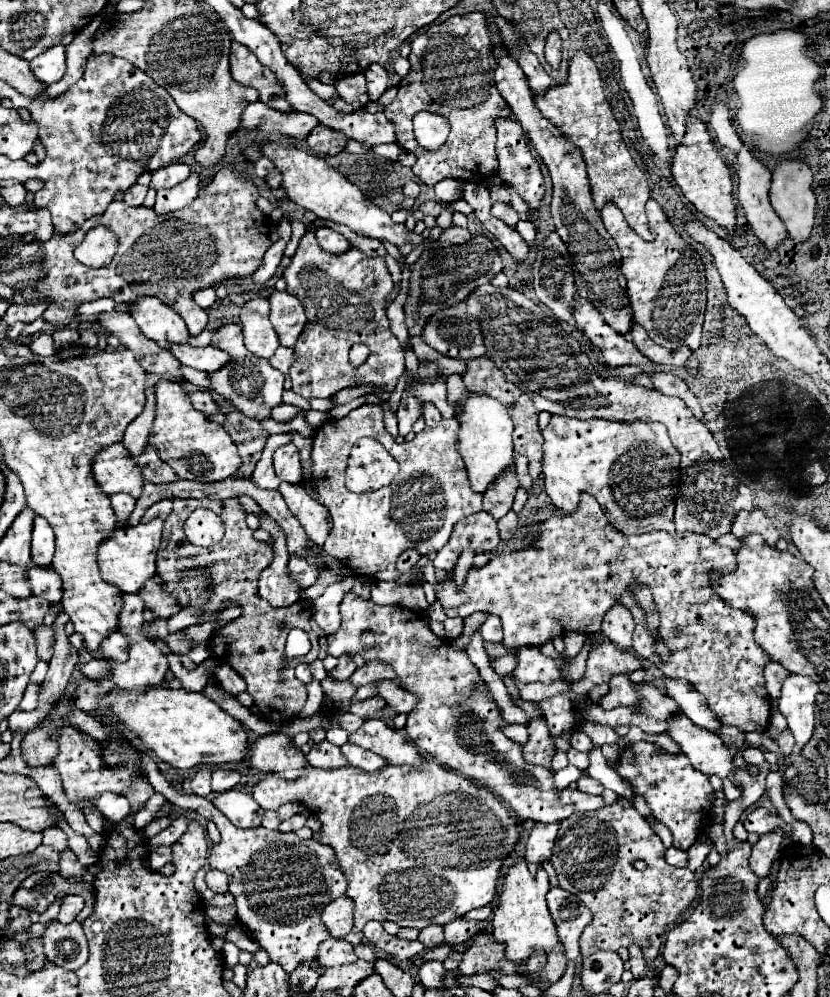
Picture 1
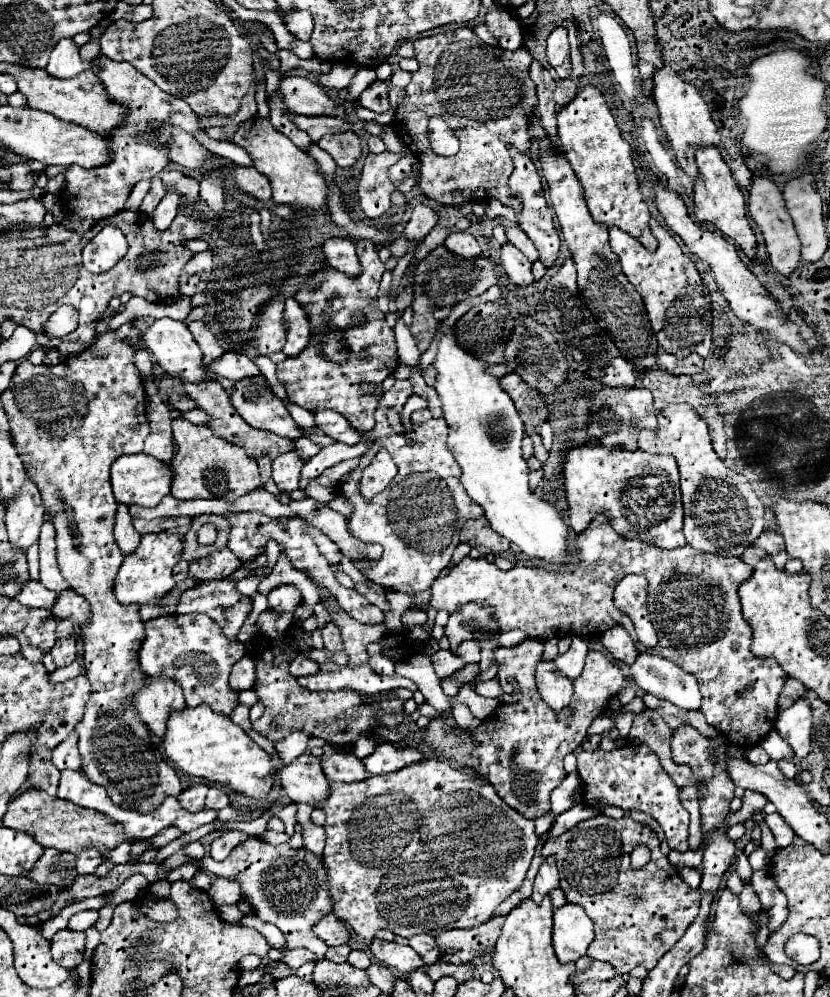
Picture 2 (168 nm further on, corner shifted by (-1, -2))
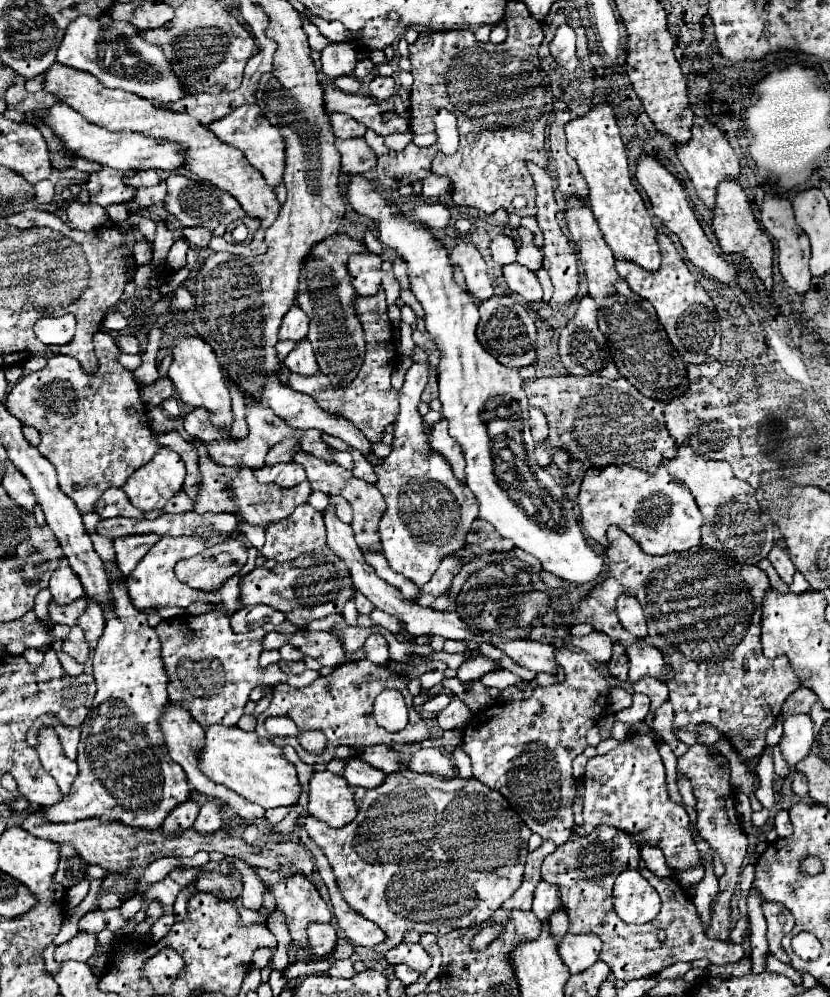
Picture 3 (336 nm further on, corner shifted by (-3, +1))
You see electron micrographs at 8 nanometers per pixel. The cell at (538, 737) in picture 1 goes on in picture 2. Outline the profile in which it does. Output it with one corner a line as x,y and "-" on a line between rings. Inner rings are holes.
527,638
513,648
495,650
497,677
503,691
512,693
514,686
509,684
508,679
515,679
521,690
521,698
511,704
499,704
499,708
495,708
495,712
489,716
487,726
481,724
475,728
475,748
471,752
471,760
467,762
467,768
485,778
511,808
529,820
537,820
551,812
549,796
567,776
563,770
563,758
583,744
587,728
597,716
605,714
609,698
627,686
621,668
609,662
605,654
591,650
581,676
573,680
575,692
571,704
555,712
543,702
535,686
535,668
543,650
544,642
535,638

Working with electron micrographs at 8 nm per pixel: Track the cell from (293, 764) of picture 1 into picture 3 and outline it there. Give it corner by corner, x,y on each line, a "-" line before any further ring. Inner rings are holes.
315,771
309,779
309,815
325,821
331,827
341,827
357,815
353,787
341,775

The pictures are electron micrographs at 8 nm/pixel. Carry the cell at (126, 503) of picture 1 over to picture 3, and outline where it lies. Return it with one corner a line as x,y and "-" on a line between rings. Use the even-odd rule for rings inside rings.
125,535
115,539
115,555
119,571
127,577
135,565
141,561
141,557
151,549
151,545
157,543
157,535

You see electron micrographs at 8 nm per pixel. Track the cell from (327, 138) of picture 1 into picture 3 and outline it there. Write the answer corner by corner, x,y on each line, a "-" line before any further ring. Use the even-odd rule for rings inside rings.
365,137
337,139
335,147
341,153
341,173
357,175
375,167
377,159
373,149
367,145

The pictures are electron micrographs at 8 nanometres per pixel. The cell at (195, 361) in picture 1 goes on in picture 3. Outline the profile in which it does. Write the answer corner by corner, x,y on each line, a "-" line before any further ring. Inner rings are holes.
275,373
265,375
263,401
265,401
277,415
285,417
285,421
289,421
289,425
295,425
297,429
315,427
315,429
319,429
319,431
323,431
323,433
329,433
329,435
333,435
333,437
339,437
339,439
343,439
345,443
349,443
353,449
361,451
361,453
375,465
377,457
371,455
371,443
367,441
367,437
365,437
349,419
339,417
339,415
329,415
325,409
319,409
319,405
317,405
309,395
303,395
303,393
299,393
299,391
289,389
289,387
279,379
279,375
275,375

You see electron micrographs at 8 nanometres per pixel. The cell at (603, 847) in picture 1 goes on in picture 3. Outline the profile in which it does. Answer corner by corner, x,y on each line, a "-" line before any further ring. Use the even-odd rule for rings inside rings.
615,829
615,837
609,841
593,839
593,833
591,835
575,833
567,839
567,843
559,845
551,855
547,855
541,865
541,877
557,885
561,891
561,901
569,915
569,931
595,933
603,941
599,959
611,967
617,979
631,981
649,977
677,961
695,961
707,957
713,965
727,965
739,961
741,957
747,957
741,945
707,939
695,903
687,895
687,891
671,877
657,877
649,869
639,869
639,861
641,853
639,845
635,843
635,837
-
627,869
639,869
641,875
651,883
651,887
657,889
663,903
659,915
645,925
629,925
623,919
619,919
619,915
613,909
611,901
613,883
617,875
-
661,929
667,933
665,941
657,939
657,933

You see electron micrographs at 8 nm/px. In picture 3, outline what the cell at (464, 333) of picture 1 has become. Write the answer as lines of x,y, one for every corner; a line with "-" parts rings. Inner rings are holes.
493,295
489,301
479,305
481,321
477,325
477,339
501,365
505,367
525,367
535,363
535,325
527,315
527,309
515,303
509,295

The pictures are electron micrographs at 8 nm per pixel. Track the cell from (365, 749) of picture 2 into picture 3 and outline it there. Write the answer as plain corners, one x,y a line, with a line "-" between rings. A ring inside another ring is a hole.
371,745
365,747
363,751
359,751
359,757
363,761
367,761
369,765
373,765
375,769
381,769
385,773
393,773
393,771
401,771
401,765
397,765
397,761
393,761
395,751
387,745

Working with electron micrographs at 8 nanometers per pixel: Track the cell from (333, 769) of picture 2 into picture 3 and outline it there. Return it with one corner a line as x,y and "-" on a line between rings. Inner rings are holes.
351,757
345,763
343,769
343,777
349,785
353,787
367,787
373,789
377,785
381,785
381,781
385,779
385,773
381,773
379,769
373,769
371,765
365,765
365,761
361,761
359,757

